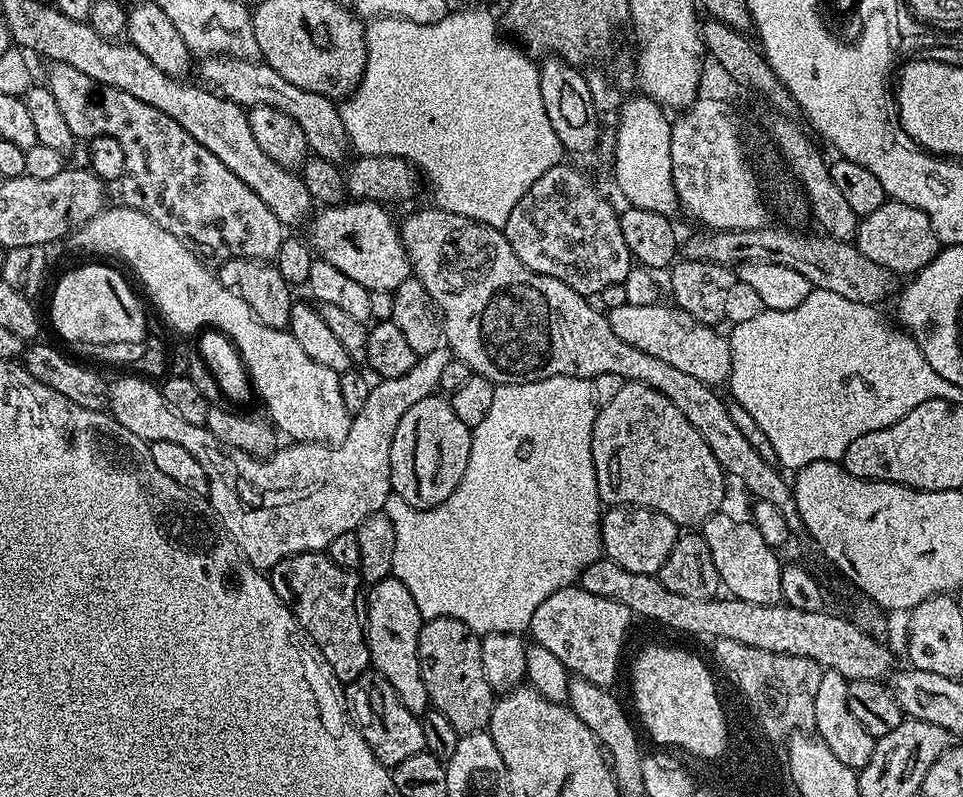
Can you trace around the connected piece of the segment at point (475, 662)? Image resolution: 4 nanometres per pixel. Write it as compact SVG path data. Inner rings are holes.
M449 616L423 621L418 634L418 658L422 670L422 682L426 682L428 703L435 711L440 712L459 734L485 731L490 722L494 693L490 682L486 682L486 674L482 674L480 641L481 637L477 633L472 632L462 622L458 622L458 618Z

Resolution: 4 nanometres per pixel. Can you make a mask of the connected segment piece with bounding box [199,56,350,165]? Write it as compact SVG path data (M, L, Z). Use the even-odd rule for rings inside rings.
M209 56L201 64L204 65L200 68L201 78L199 79L209 89L219 92L227 100L241 104L245 110L273 108L282 110L282 114L290 114L290 118L294 118L294 122L302 126L302 134L306 134L311 155L321 156L338 165L343 165L349 159L348 135L346 126L342 126L337 101L331 100L329 96L314 94L310 90L302 90L294 86L294 82L286 82L286 78L278 74L278 70L274 70L269 64L256 58L233 60L226 56Z

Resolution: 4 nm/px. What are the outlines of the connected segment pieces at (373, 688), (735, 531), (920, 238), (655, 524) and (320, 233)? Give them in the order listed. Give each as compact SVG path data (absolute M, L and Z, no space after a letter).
M376 671L363 672L347 685L346 707L348 719L360 731L374 758L385 766L406 762L406 758L425 751L421 717L410 714L410 710L402 706L398 694L394 694L394 686L390 686L390 682L386 682L386 678L379 676Z
M721 510L705 520L702 525L702 535L706 546L710 546L710 554L714 557L714 566L718 566L720 583L729 588L731 595L737 600L754 602L755 604L781 603L782 594L782 560L779 560L777 549L772 548L758 534L758 530L750 522L744 524L727 516L727 511Z
M891 198L885 199L874 214L861 219L856 227L854 243L858 251L870 258L870 262L878 262L878 266L897 274L918 274L939 254L942 247L930 218L926 218L922 210Z
M612 506L603 513L600 522L603 555L618 566L622 566L622 570L630 570L634 574L643 576L656 576L659 573L666 558L670 558L670 550L674 550L677 535L676 523L666 518L666 514L649 508Z
M358 200L355 202L345 202L335 206L324 206L315 213L312 224L312 236L310 243L314 249L315 255L326 261L330 266L342 270L346 278L354 278L358 286L374 290L386 290L393 293L396 287L404 280L409 279L410 269L408 266L408 255L400 241L400 230L397 221L392 221L392 216L387 212L389 209L384 204L374 204L370 200Z

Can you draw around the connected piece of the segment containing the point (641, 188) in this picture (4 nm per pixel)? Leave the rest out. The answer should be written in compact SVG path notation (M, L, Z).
M636 94L636 97L629 97L625 99L625 102L619 112L619 124L616 129L616 142L615 142L615 154L612 159L612 166L614 166L614 176L616 178L616 184L621 194L628 200L626 201L631 207L654 210L655 213L662 214L663 216L672 218L675 217L675 213L679 213L679 200L677 198L677 191L674 190L673 182L673 163L670 160L670 134L672 133L672 126L667 113L660 107L660 105L653 102L652 99L642 95Z

